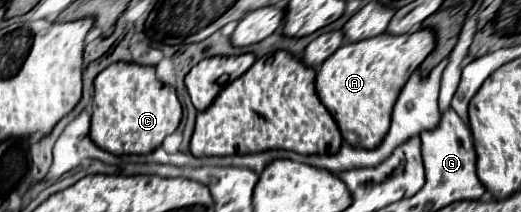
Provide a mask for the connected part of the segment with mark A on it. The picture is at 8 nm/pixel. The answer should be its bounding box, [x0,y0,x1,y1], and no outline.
[315,29,435,149]

